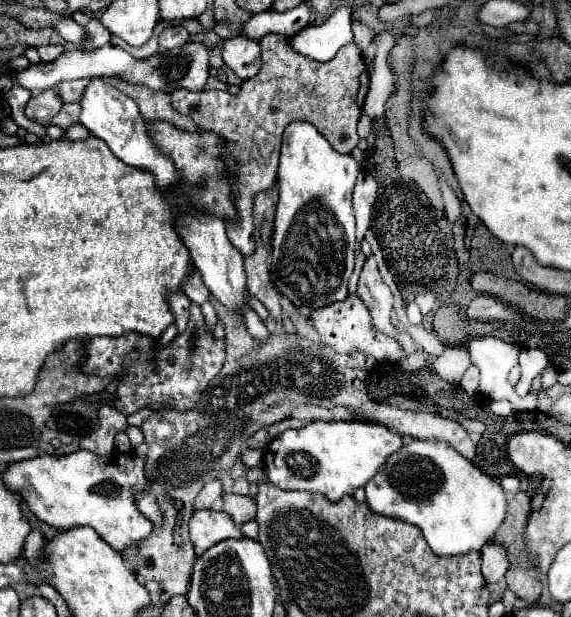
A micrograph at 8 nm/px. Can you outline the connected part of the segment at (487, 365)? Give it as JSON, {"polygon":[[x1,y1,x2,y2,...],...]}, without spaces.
{"polygon":[[469,337,467,339,467,349,471,355,471,363,479,367,481,371,481,393,491,397,491,399,506,399,508,400,514,412,532,412,537,410,538,395,527,394,518,396,515,393,515,387,509,385,509,371,517,365,517,347,497,339,497,337]]}

